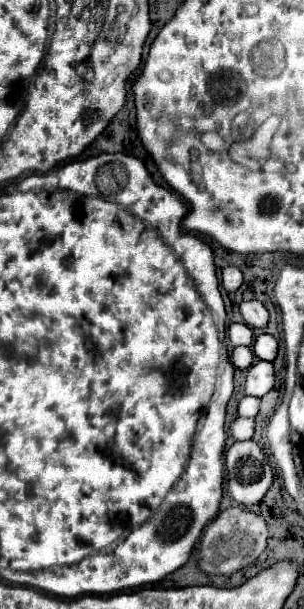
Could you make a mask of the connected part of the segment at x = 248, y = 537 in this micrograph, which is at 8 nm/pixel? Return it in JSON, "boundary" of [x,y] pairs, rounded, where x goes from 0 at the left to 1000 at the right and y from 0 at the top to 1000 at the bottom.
{"boundary":[[[750,833],[671,869],[658,888],[658,934],[684,944],[763,944],[770,938],[822,928],[875,901],[875,856],[855,842],[809,833]]]}

